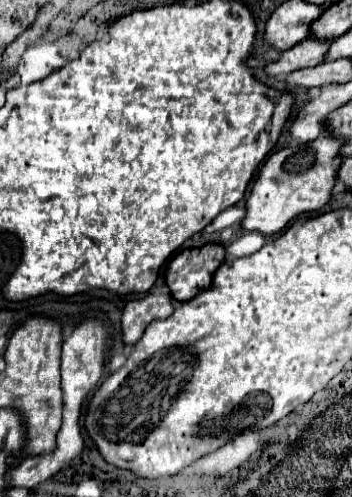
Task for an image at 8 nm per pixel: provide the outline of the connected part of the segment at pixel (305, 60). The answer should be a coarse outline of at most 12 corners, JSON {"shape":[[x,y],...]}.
{"shape":[[305,39],[265,67],[289,75],[319,65],[331,43]]}

